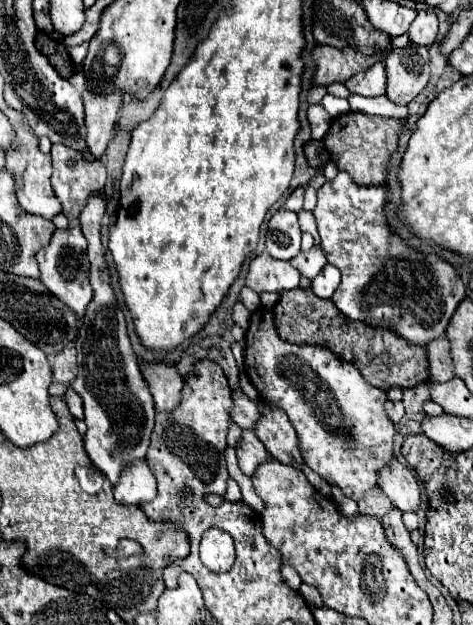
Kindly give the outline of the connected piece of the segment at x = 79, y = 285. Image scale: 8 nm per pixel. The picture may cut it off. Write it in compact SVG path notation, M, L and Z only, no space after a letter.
M73 225L69 229L57 229L53 235L53 241L37 253L39 269L41 269L41 281L43 285L59 297L73 313L81 319L85 315L85 307L89 305L93 297L93 289L89 283L89 259L87 259L87 241L79 229L79 225Z

